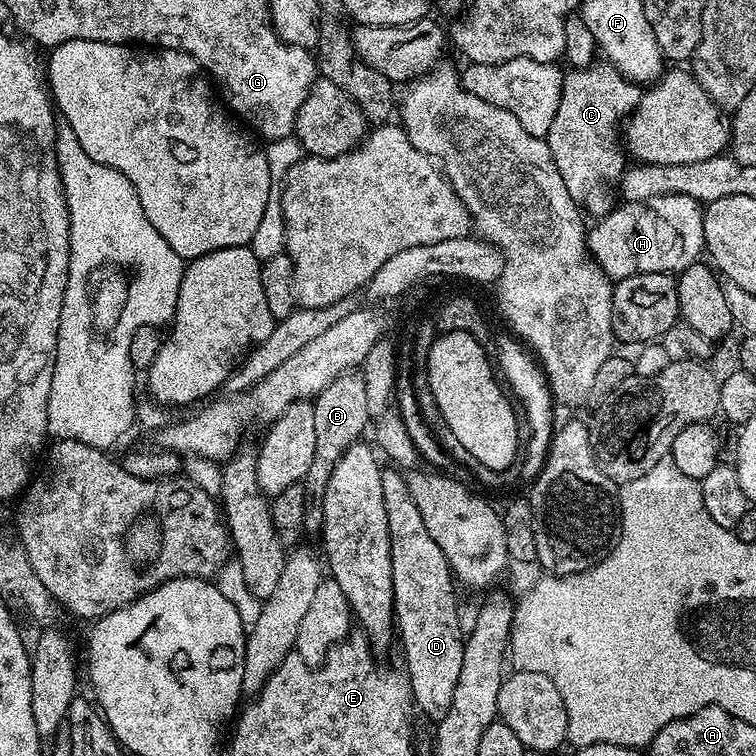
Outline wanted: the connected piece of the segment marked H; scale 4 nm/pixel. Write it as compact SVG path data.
M670 194L649 200L629 200L621 205L613 212L605 211L599 217L601 220L586 232L588 251L609 280L615 282L636 272L679 274L701 259L705 247L704 208L700 201Z

